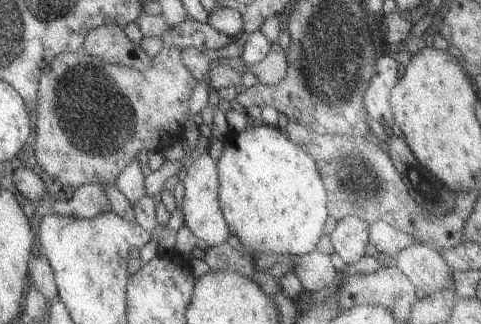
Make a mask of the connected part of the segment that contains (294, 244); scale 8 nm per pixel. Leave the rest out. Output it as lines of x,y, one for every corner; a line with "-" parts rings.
248,122
240,132
230,131
215,162
217,200
229,235
234,235
250,253
296,256
311,252
322,235
327,216
323,181
312,158
294,145
283,130
260,122

